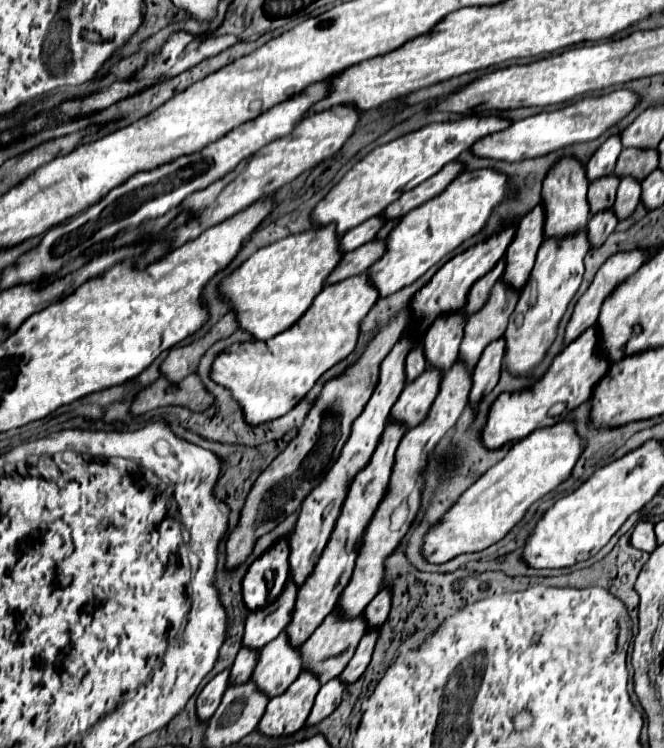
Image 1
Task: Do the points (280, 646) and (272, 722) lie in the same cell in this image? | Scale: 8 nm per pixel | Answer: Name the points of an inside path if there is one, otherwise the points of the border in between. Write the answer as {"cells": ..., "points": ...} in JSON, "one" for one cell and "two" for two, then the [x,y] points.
{"cells":"two","points":[[270,698],[284,693],[289,688],[289,685],[293,684],[293,681],[295,681],[302,670]]}

